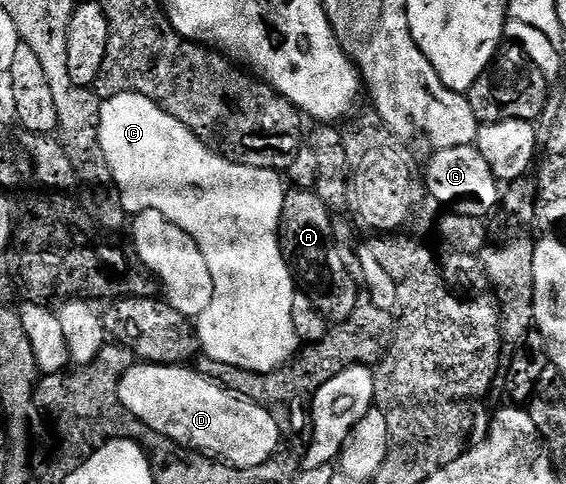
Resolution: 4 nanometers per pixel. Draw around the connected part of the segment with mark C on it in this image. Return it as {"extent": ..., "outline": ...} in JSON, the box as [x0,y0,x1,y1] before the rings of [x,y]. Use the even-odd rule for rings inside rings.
{"extent":[100,92,300,373],"outline":[[[138,92],[106,96],[102,100],[100,116],[102,143],[114,167],[114,180],[122,189],[123,205],[130,210],[141,209],[142,199],[146,196],[147,209],[164,214],[185,230],[198,243],[206,261],[218,260],[214,293],[210,295],[205,310],[196,318],[196,340],[203,344],[202,348],[253,373],[272,372],[293,360],[300,347],[292,318],[296,280],[282,254],[278,238],[282,203],[287,194],[287,189],[282,188],[281,178],[270,168],[235,162],[209,148],[191,128]]]}

